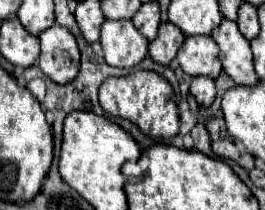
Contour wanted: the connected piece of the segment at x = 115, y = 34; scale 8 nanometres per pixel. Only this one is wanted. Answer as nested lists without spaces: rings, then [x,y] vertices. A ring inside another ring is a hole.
[[[105,19],[101,25],[101,49],[105,61],[115,67],[135,67],[147,55],[149,41],[133,27],[129,19],[111,21]]]

